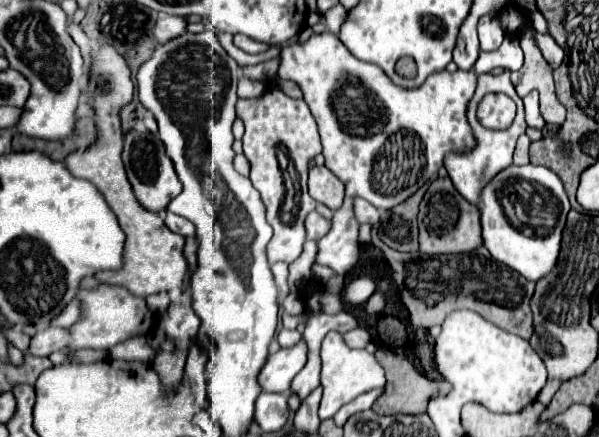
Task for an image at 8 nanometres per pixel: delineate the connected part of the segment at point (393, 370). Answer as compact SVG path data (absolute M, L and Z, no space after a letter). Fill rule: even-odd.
M378 348L376 358L380 366L386 370L386 386L384 386L384 394L380 394L380 398L374 402L372 410L376 414L422 414L426 410L428 400L438 394L436 384L428 380L422 372L418 372L414 364L402 354L394 354L392 350Z

